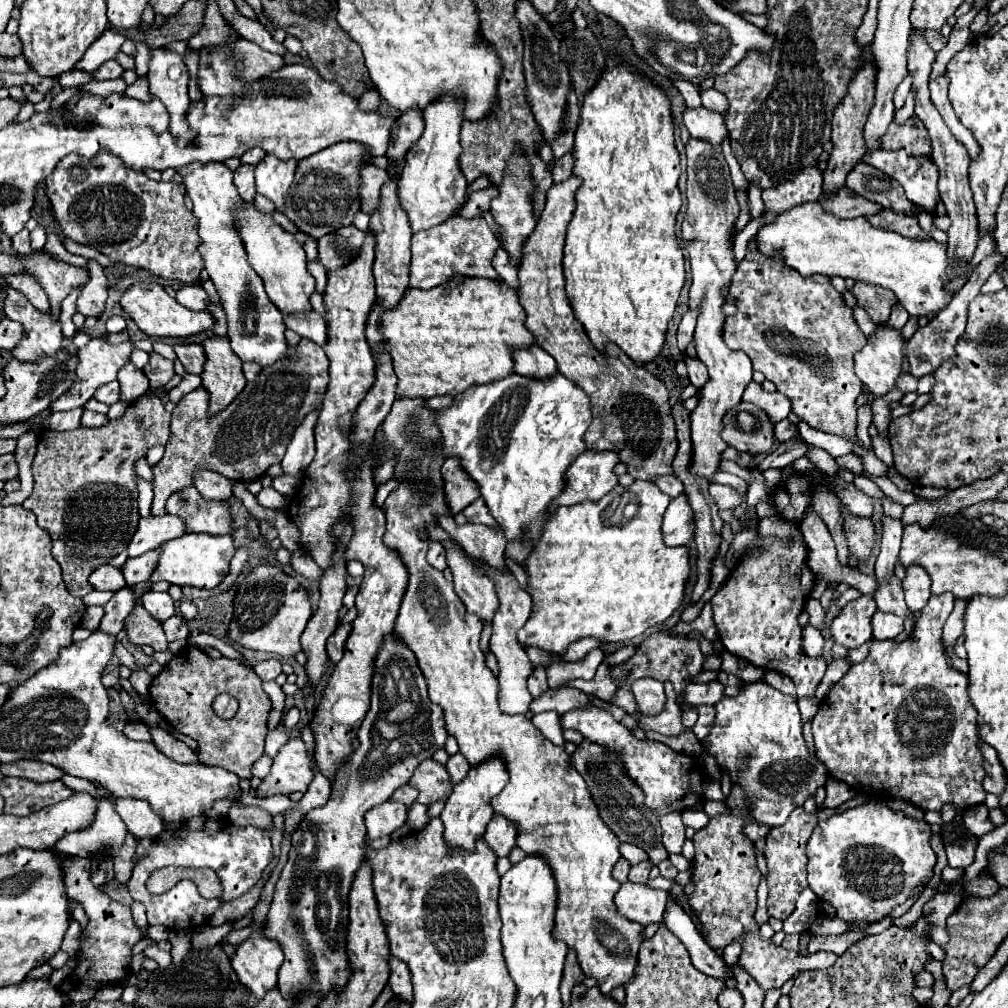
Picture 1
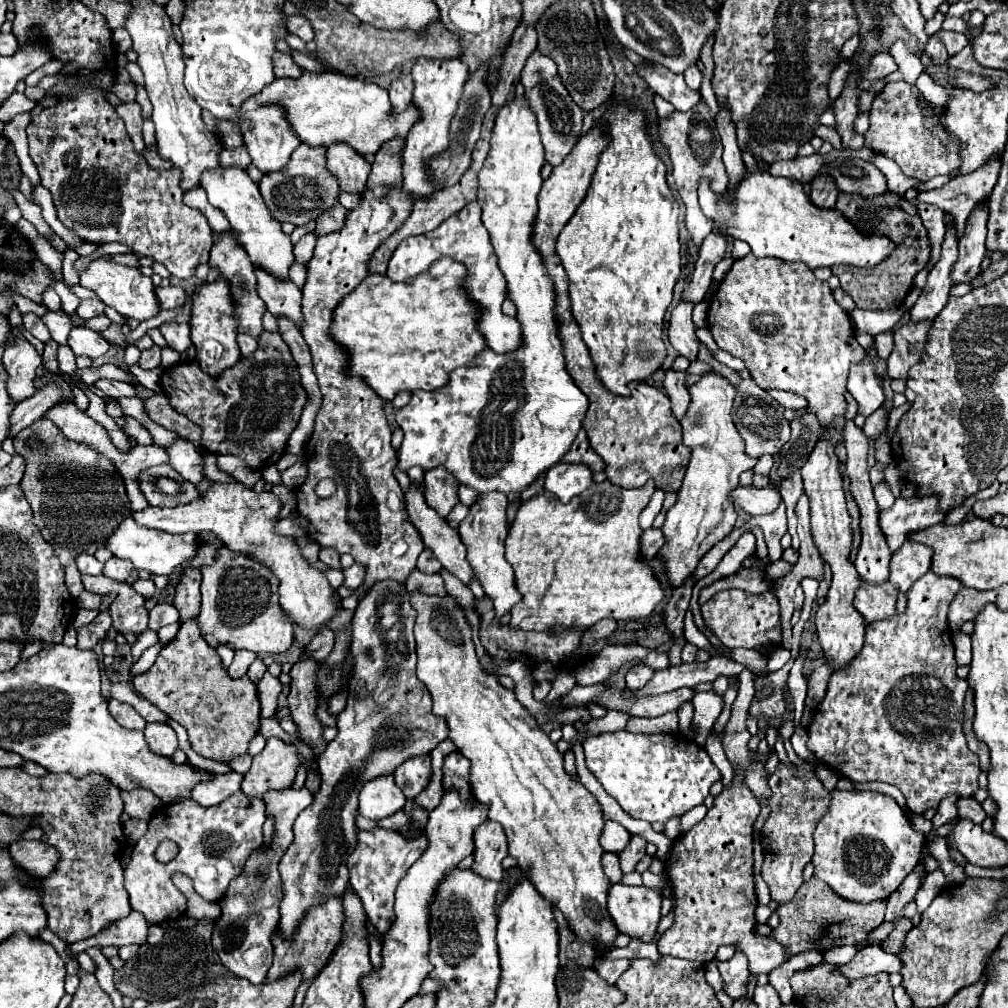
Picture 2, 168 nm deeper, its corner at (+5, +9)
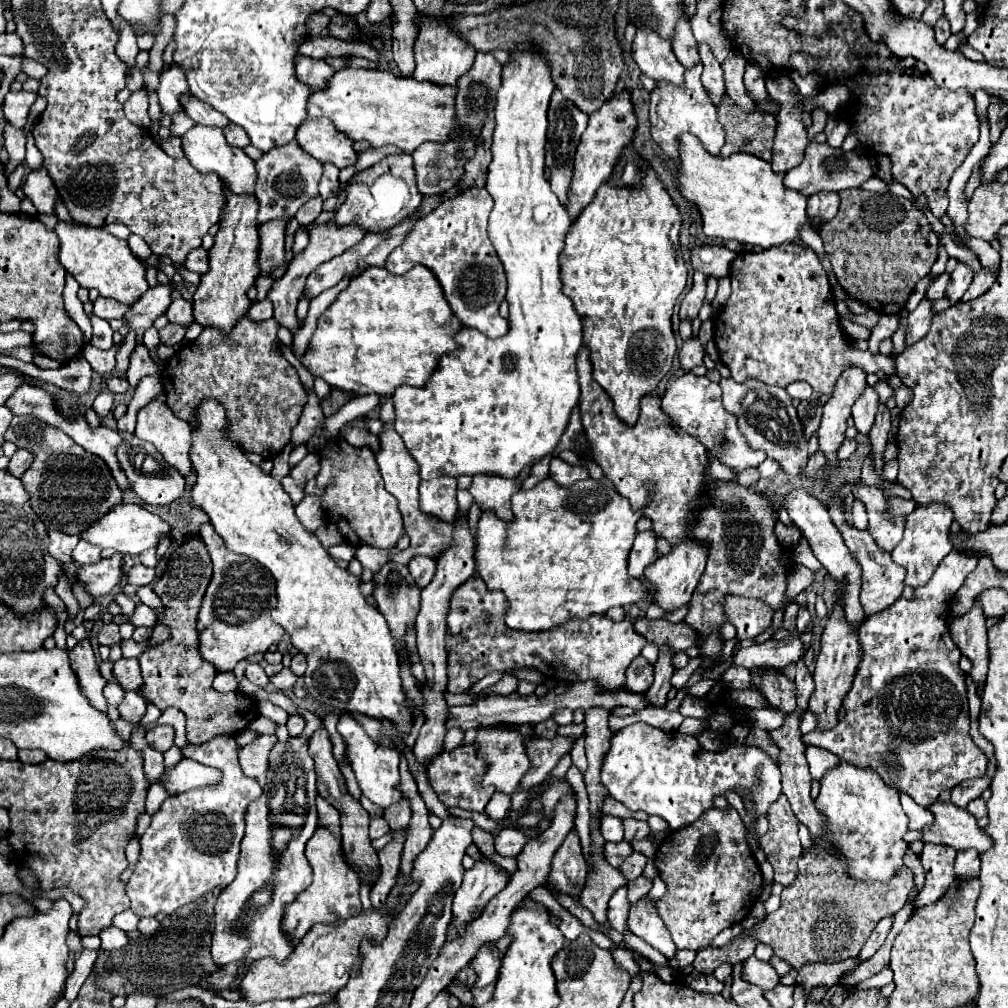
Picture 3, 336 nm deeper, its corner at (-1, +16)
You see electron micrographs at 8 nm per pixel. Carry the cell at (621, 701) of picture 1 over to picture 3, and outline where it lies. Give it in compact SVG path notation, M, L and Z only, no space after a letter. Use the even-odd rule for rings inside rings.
M798 636L784 640L768 640L762 644L754 644L748 648L740 648L732 656L734 666L754 668L754 666L772 666L782 670L790 662L796 662L804 654L802 642Z

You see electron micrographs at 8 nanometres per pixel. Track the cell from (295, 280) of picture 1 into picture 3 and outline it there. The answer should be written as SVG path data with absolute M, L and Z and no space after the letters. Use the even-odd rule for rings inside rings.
M194 126L182 136L182 148L188 158L188 162L200 170L200 172L216 172L224 186L234 192L234 194L246 194L254 196L254 186L256 186L256 168L254 160L240 148L232 148L226 144L224 134L216 128L204 128L204 126Z

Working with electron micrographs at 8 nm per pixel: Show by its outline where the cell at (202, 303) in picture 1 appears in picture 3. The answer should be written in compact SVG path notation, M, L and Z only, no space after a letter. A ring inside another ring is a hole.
M158 284L154 288L150 288L128 312L128 316L124 316L122 320L110 320L112 330L118 330L124 324L132 324L138 332L138 336L142 336L142 332L152 326L152 322L166 314L168 306L172 302L172 284Z

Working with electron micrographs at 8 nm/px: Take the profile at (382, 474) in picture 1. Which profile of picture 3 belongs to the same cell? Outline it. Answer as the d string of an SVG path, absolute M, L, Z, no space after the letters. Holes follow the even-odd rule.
M386 398L386 400L382 402L382 406L380 406L380 418L382 418L382 422L386 422L386 424L394 424L396 416L394 404L392 404L390 398Z

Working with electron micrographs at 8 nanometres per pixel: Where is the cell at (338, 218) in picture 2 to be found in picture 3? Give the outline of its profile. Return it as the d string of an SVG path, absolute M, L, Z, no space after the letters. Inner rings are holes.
M324 164L324 176L320 180L320 196L326 200L330 196L334 196L334 192L340 190L340 182L338 182L338 168L332 168L332 164Z

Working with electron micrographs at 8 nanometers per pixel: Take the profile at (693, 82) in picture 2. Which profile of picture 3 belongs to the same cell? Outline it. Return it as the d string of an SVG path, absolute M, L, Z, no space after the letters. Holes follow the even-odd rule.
M680 20L680 24L676 24L676 40L672 42L672 50L684 68L694 68L700 64L698 44L692 36L688 20Z

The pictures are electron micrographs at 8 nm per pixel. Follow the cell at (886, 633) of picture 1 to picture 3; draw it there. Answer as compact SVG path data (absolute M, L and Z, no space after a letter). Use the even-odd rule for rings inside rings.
M844 486L844 488L840 490L840 498L834 498L834 502L828 504L828 512L830 512L830 516L832 516L832 522L834 522L836 528L840 530L840 534L842 534L846 546L850 548L852 558L854 558L854 560L860 564L860 568L862 568L860 602L862 602L862 606L864 606L866 616L872 616L872 614L876 614L876 612L886 610L888 606L892 606L892 604L900 598L902 588L904 588L904 576L906 576L906 572L904 572L904 568L900 568L898 564L892 562L890 554L884 552L884 550L874 542L874 538L872 538L868 532L860 532L860 530L850 528L850 526L846 524L846 518L842 516L842 496L846 496L848 492L850 492L850 488Z

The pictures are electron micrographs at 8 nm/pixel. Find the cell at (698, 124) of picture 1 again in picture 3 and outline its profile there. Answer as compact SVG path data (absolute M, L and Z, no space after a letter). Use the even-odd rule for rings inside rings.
M638 28L632 42L632 58L638 68L656 82L668 82L674 86L684 84L686 68L680 68L672 46L648 28Z

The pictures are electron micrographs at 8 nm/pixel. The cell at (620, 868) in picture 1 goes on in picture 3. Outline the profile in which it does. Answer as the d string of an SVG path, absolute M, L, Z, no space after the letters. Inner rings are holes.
M624 840L624 842L618 842L618 844L612 844L612 842L606 842L604 844L604 858L610 866L614 868L620 868L620 864L632 854L632 846Z

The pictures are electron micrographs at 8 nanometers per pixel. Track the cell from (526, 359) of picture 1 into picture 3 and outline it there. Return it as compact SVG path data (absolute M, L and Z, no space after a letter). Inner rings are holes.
M468 188L452 200L444 200L440 208L420 218L404 244L386 260L386 270L406 274L414 264L428 266L440 280L452 312L464 326L480 330L486 338L502 338L508 332L508 320L498 314L498 306L506 296L506 276L500 258L492 248L486 226L492 210L492 198L484 188Z

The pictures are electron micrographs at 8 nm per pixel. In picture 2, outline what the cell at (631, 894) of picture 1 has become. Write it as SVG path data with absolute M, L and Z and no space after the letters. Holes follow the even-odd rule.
M614 883L608 891L608 913L620 933L650 943L660 923L662 893L656 889Z

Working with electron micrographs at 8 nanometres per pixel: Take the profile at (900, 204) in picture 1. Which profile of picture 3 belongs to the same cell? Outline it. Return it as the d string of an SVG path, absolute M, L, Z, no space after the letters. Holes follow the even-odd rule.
M817 108L812 112L812 126L808 129L808 137L810 144L806 148L806 156L804 162L792 170L786 172L784 176L784 184L788 188L796 188L800 190L804 196L812 196L814 192L822 192L822 190L832 190L832 192L840 192L844 188L860 188L870 176L874 176L872 164L866 156L858 154L856 150L850 152L842 152L840 148L832 148L828 144L818 144L814 142L814 136L823 132L826 126L828 113L823 108Z

